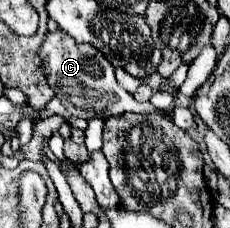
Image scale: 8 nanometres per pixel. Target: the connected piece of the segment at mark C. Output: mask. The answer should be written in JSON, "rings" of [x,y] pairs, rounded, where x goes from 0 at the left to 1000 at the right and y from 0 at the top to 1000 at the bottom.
{"rings":[[[278,132],[200,149],[174,202],[174,263],[183,263],[183,316],[217,386],[235,395],[243,430],[270,447],[270,465],[296,482],[304,509],[339,509],[365,526],[400,526],[400,518],[461,526],[539,491],[609,491],[609,500],[678,491],[678,474],[652,447],[635,456],[591,447],[583,421],[557,412],[504,360],[496,289],[478,289],[478,272],[426,211],[391,193],[339,193]]]}

